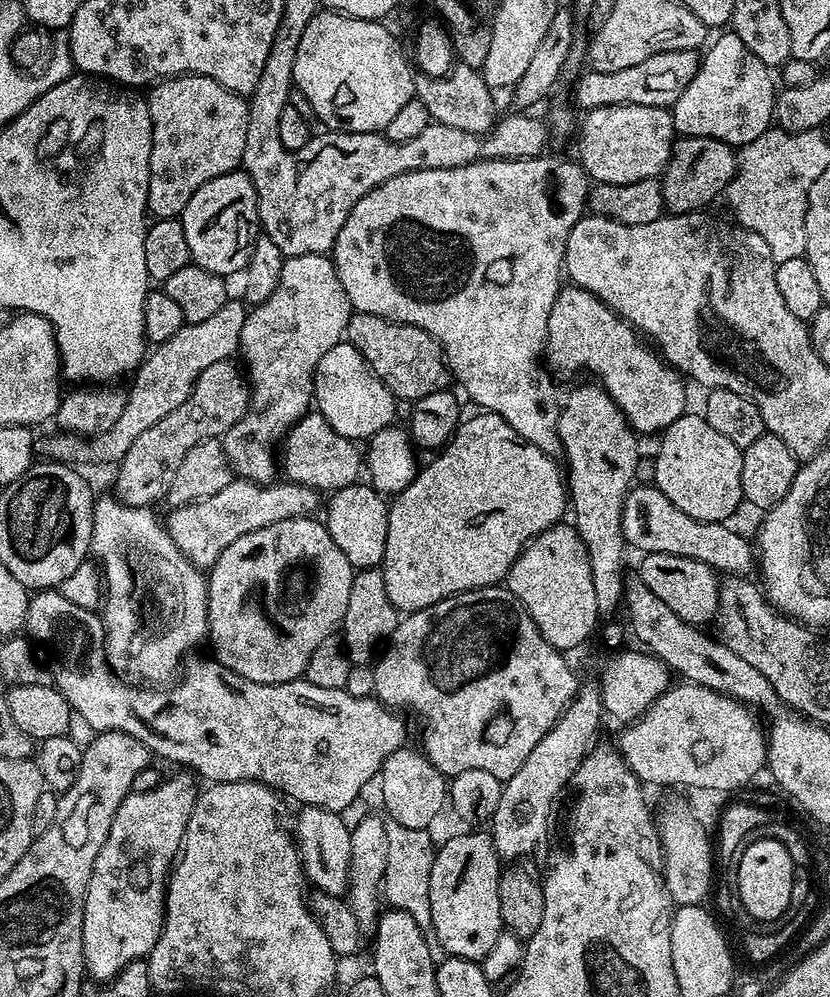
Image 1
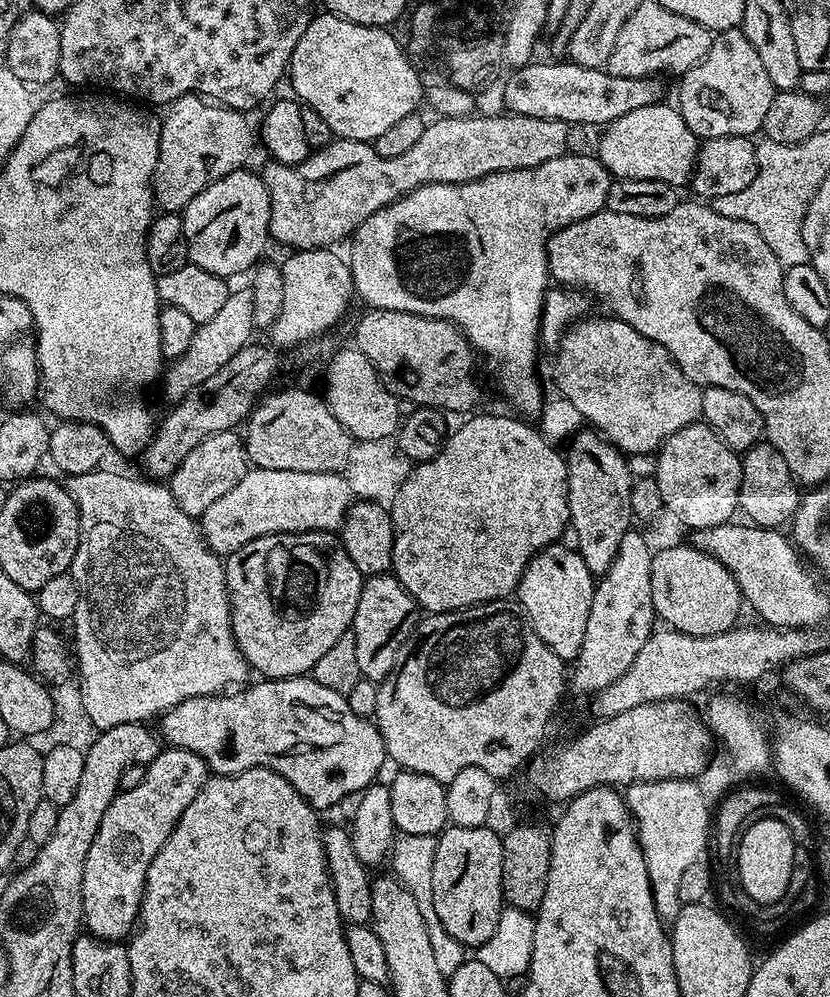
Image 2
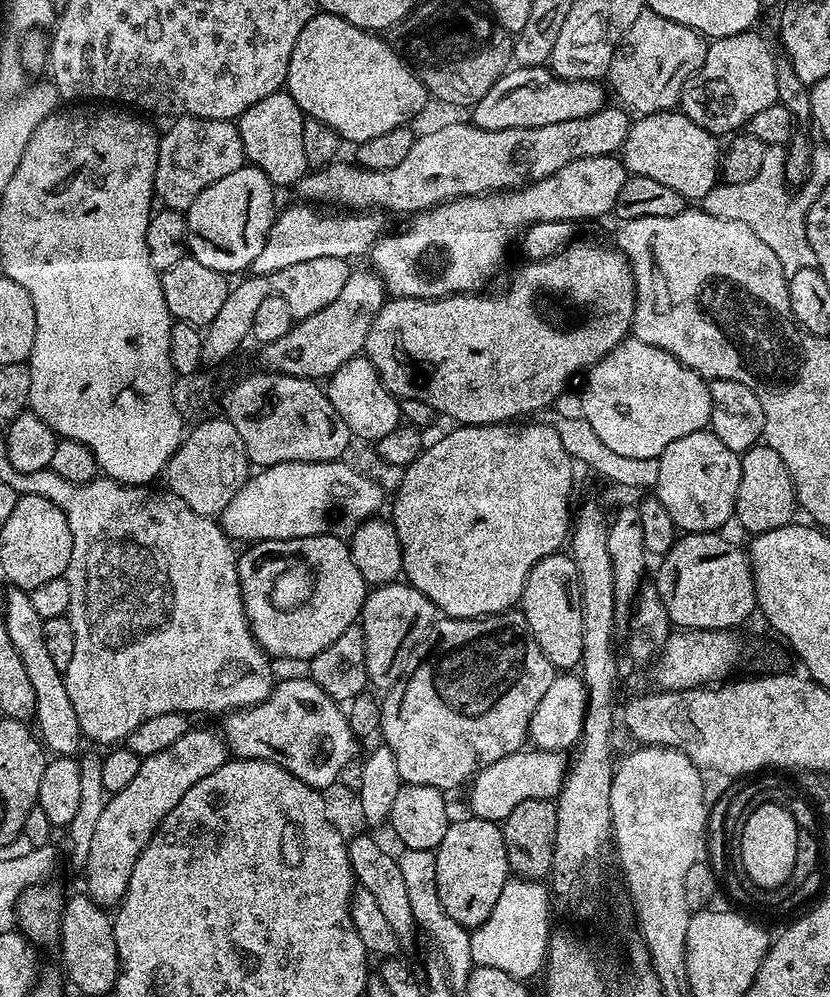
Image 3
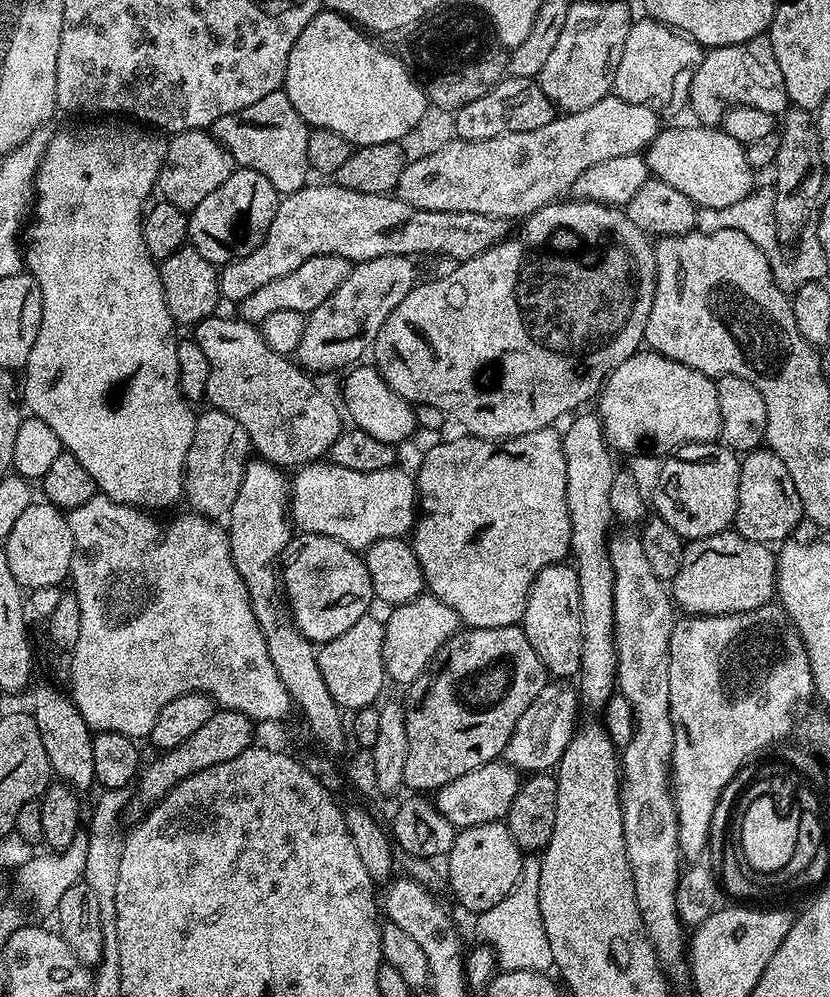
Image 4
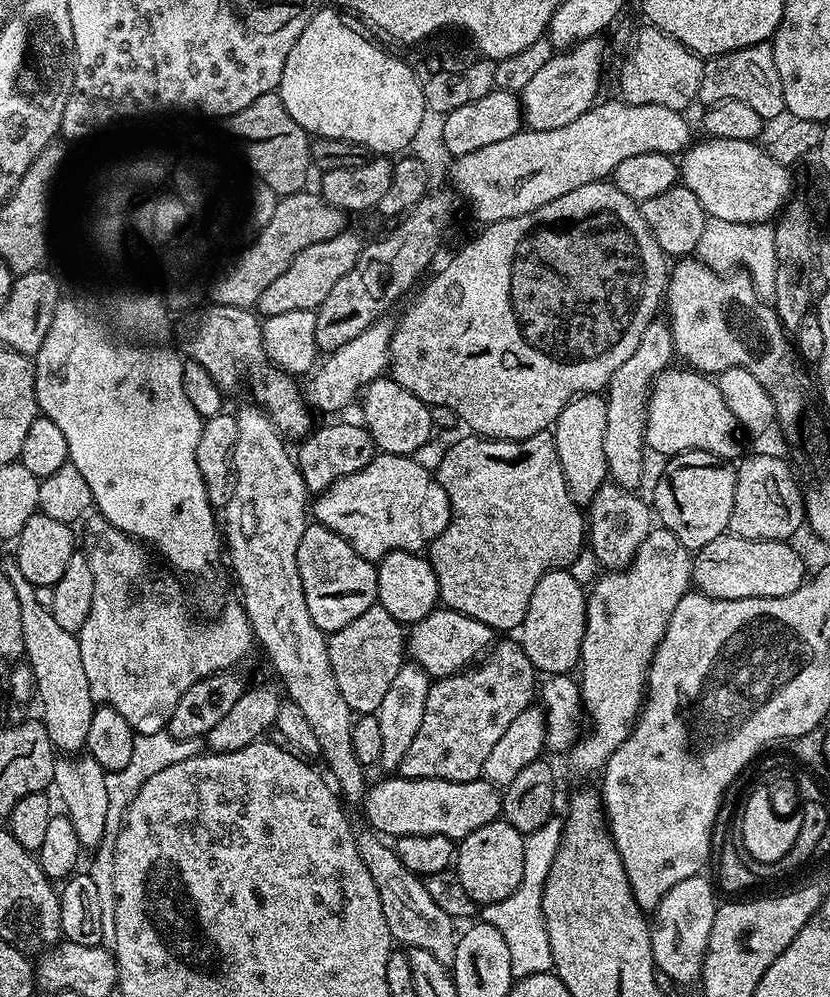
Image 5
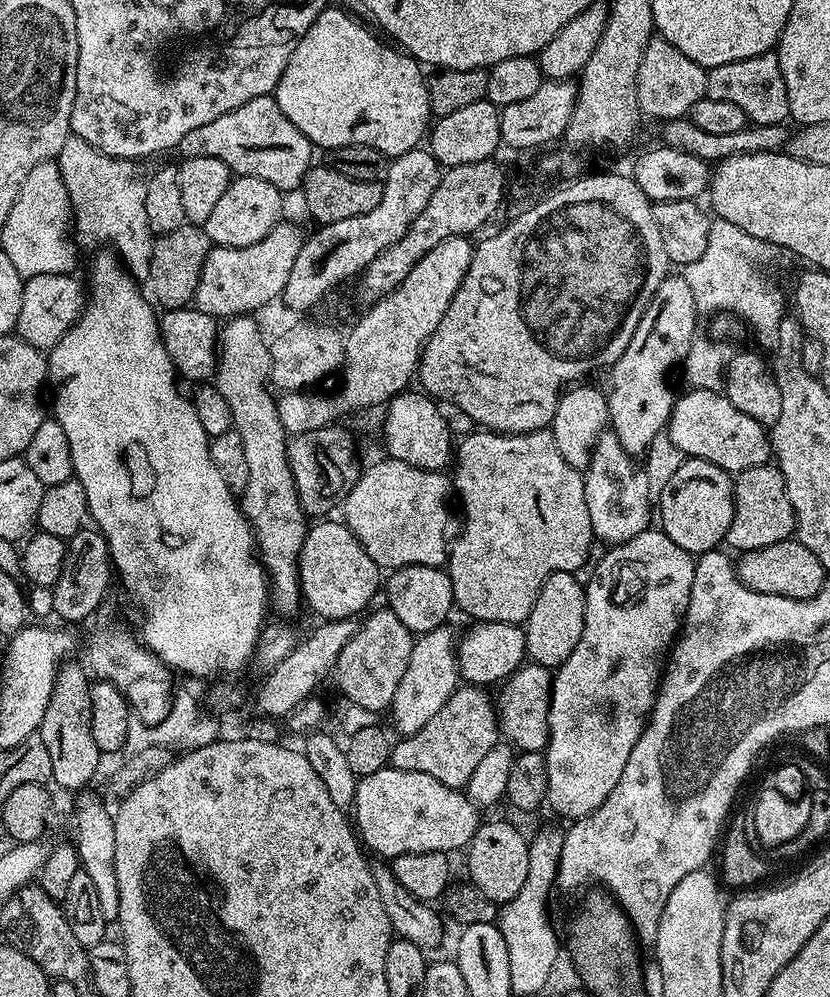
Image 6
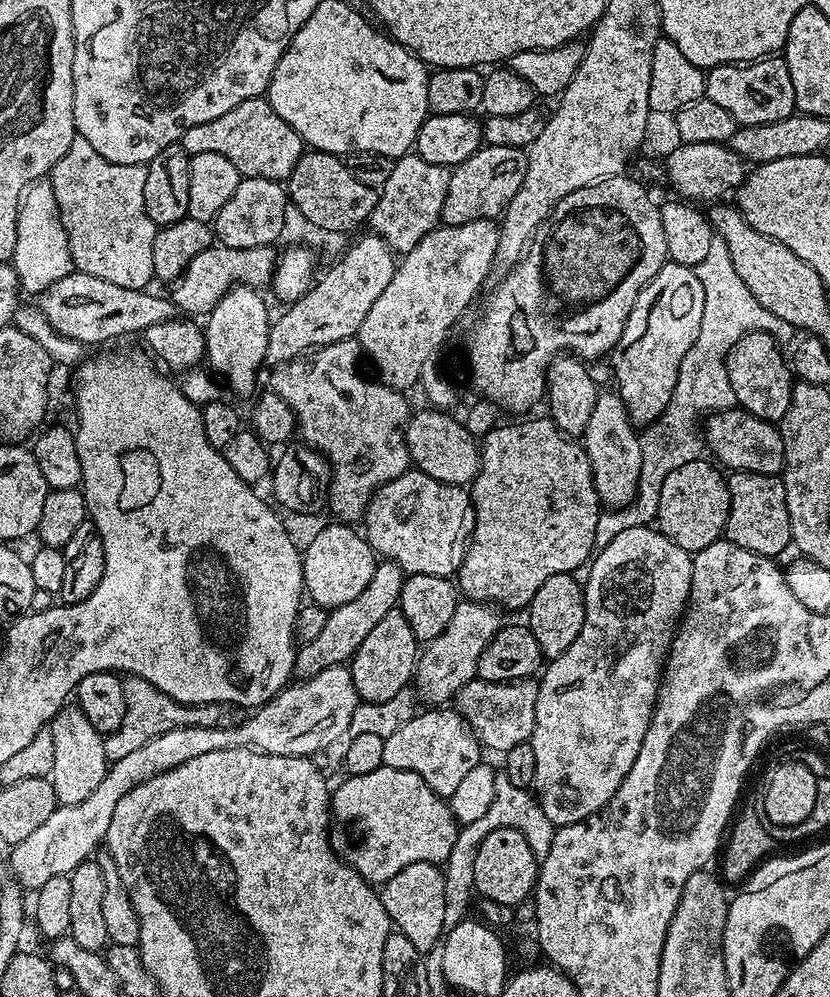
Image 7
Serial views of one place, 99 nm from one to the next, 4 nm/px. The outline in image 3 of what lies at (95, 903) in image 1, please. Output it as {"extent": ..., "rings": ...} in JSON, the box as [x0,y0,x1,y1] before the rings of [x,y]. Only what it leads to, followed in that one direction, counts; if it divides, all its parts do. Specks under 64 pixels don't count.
{"extent":[82,727,230,906],"rings":[[[193,727],[178,742],[158,750],[158,754],[143,757],[134,775],[124,790],[111,793],[104,801],[104,809],[90,842],[88,861],[82,865],[82,872],[88,879],[87,895],[101,906],[119,905],[126,894],[130,876],[134,874],[134,862],[142,854],[145,846],[152,841],[158,826],[182,802],[182,794],[202,778],[214,774],[218,766],[230,759],[228,744],[219,731]]]}

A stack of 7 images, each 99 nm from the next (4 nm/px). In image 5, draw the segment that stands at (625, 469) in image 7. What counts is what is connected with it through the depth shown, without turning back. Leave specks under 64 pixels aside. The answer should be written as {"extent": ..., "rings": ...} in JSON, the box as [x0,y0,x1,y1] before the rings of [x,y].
{"extent":[586,482,654,571],"rings":[[[606,482],[591,500],[586,510],[588,546],[607,571],[623,571],[632,563],[638,546],[654,527],[654,514],[645,499],[627,488]]]}

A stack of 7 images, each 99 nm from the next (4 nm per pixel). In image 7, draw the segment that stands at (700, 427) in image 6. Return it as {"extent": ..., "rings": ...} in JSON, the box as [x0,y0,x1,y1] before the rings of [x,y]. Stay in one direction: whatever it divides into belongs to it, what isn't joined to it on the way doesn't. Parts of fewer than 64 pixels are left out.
{"extent":[702,406,784,476],"rings":[[[739,406],[725,408],[719,414],[709,416],[712,417],[709,418],[704,432],[702,428],[702,440],[707,451],[709,448],[725,469],[732,472],[757,472],[767,476],[780,476],[783,473],[784,447],[780,429],[773,421],[754,418],[754,414],[744,411]]]}

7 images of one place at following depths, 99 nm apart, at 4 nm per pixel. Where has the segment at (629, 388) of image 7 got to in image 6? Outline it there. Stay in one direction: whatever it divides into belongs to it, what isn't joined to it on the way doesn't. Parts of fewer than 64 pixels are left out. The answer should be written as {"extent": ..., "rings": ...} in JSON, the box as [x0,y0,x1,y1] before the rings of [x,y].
{"extent":[606,275,697,457],"rings":[[[683,275],[665,276],[658,290],[654,290],[654,298],[650,298],[642,322],[638,322],[638,330],[634,330],[634,338],[630,338],[630,346],[622,350],[622,358],[610,369],[612,389],[606,392],[608,422],[612,433],[632,457],[643,457],[654,438],[667,429],[674,403],[668,375],[672,368],[683,365],[692,341],[697,339],[696,316],[694,294],[690,286],[686,286]]]}

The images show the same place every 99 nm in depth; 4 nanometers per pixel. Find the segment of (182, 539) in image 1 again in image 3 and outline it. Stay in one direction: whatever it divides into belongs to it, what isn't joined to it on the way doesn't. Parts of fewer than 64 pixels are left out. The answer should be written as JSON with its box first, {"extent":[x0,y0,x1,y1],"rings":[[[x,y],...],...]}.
{"extent":[220,459,384,542],"rings":[[[343,459],[330,462],[282,462],[269,468],[260,468],[257,476],[256,473],[249,475],[248,481],[238,490],[238,494],[230,498],[230,506],[220,512],[220,529],[233,542],[293,540],[307,536],[351,537],[352,532],[362,522],[381,515],[384,492],[370,477],[363,476],[358,469],[344,463]]]}

